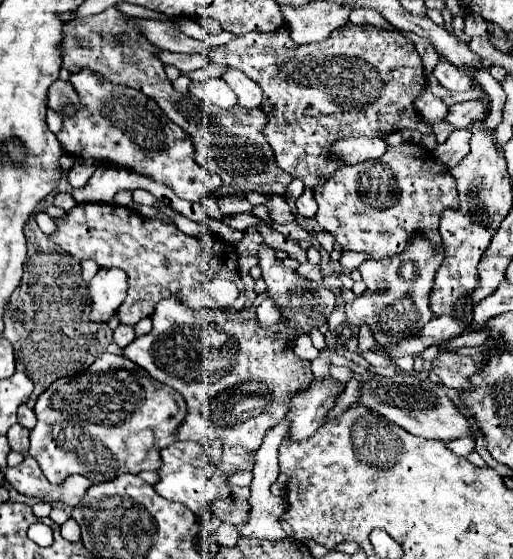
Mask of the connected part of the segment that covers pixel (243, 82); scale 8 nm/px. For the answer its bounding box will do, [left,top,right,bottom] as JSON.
[221,69,263,107]

